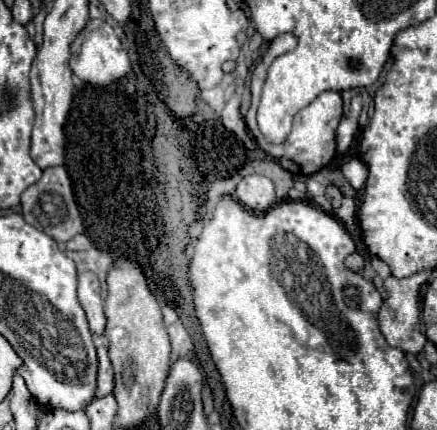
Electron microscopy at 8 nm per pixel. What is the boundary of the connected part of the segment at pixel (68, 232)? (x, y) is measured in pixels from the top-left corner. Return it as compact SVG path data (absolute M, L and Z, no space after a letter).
M63 167L45 169L43 177L21 195L21 207L23 207L25 221L29 225L37 227L39 231L47 233L49 237L53 237L57 243L65 243L83 231L83 221L81 221L79 209L75 205L71 179Z

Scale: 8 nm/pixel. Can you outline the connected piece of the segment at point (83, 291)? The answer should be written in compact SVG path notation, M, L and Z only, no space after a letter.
M91 271L79 273L77 293L79 293L79 303L87 313L91 333L101 335L105 329L105 315L103 315L103 299L101 299L97 275Z

